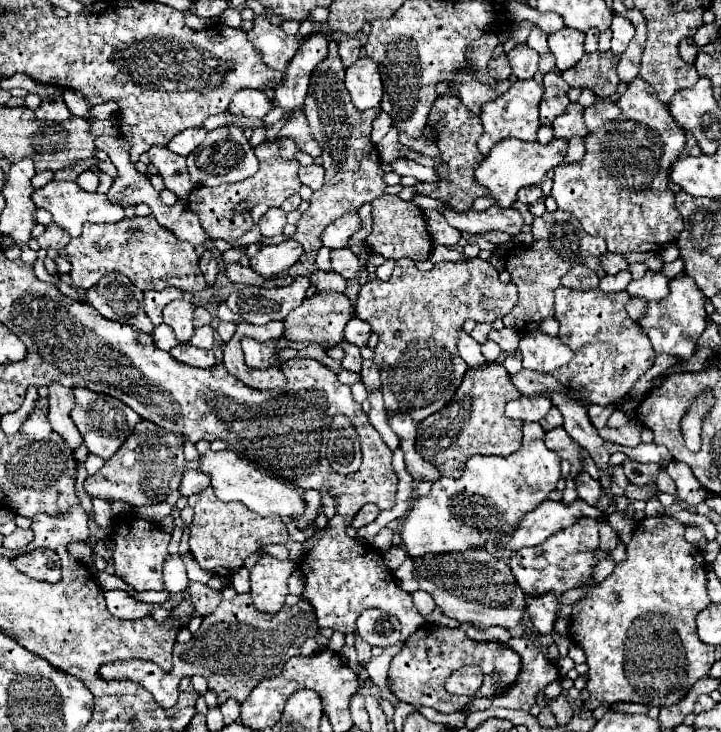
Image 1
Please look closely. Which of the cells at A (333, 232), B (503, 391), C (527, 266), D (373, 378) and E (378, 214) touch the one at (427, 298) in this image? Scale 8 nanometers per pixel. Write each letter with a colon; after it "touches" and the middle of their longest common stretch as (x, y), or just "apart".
A: apart
B: touches (449, 401)
C: touches (516, 300)
D: touches (379, 372)
E: touches (407, 258)

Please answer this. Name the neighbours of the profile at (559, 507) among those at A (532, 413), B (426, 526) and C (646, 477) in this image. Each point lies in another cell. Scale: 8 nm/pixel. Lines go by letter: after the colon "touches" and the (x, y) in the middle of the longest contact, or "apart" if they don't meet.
A: apart
B: touches (521, 520)
C: apart

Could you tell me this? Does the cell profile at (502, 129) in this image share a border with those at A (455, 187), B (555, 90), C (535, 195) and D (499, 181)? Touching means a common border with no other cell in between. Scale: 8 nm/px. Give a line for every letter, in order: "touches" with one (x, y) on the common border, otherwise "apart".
A: touches (479, 137)
B: touches (538, 105)
C: apart
D: touches (508, 138)

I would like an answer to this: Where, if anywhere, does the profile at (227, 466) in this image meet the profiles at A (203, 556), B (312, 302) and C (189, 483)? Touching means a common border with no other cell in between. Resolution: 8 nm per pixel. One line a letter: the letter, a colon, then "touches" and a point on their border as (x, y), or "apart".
A: touches (243, 504)
B: apart
C: touches (205, 474)

